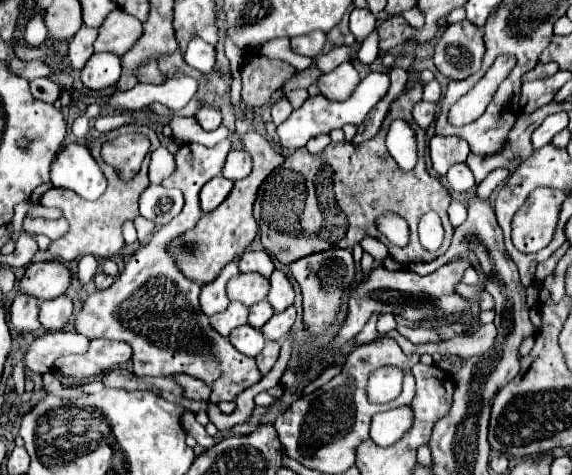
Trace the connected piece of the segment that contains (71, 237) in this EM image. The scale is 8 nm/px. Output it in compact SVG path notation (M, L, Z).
M125 125L125 127L119 127L115 131L109 131L97 139L91 139L91 155L97 159L97 163L101 165L101 171L103 175L107 177L109 185L105 189L105 193L97 199L97 201L87 201L87 199L81 199L77 193L69 191L69 189L49 189L43 197L41 197L41 205L45 207L57 207L63 211L63 217L69 221L69 231L55 239L49 247L49 253L57 259L63 259L63 261L73 261L73 259L79 259L83 255L95 255L95 257L101 257L101 259L107 259L107 257L113 257L121 247L123 247L123 235L121 235L121 225L127 221L127 219L135 219L139 215L139 209L137 209L137 201L139 201L139 195L145 191L145 187L149 185L149 179L147 179L147 165L149 165L149 157L145 157L143 161L143 167L141 171L137 173L137 177L133 177L129 183L123 183L117 173L113 171L113 167L109 167L103 157L101 157L101 147L105 141L109 139L115 139L119 137L121 133L143 133L149 137L151 141L151 151L155 151L161 141L159 141L159 135L149 129L149 127L139 127L139 125Z

